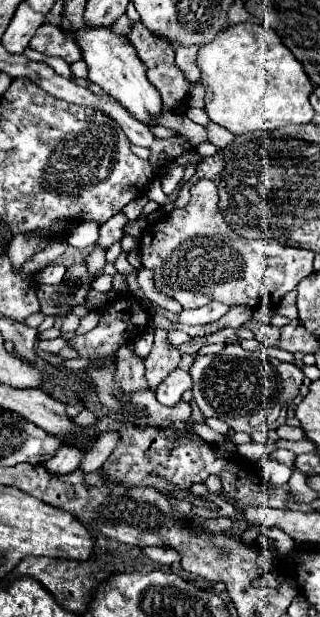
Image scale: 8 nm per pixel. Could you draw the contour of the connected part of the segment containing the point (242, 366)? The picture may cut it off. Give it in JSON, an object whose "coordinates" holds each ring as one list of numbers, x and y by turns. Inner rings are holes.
{"coordinates":[[230,345,224,347,216,355,202,355,194,359,194,365,190,367,190,375,194,379,192,385,192,395,202,411,204,417,218,417,224,423,230,425,234,431,244,431,244,433,254,433,254,431,268,431,268,429,278,429,286,421,286,409,288,401,292,401,300,393,300,385,304,379,304,373,294,367,292,363,278,361,262,351,246,351,240,345]]}

